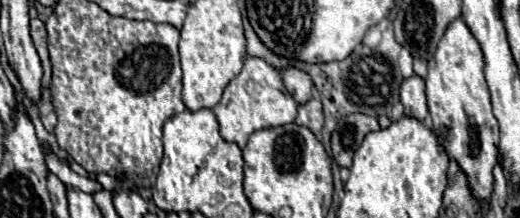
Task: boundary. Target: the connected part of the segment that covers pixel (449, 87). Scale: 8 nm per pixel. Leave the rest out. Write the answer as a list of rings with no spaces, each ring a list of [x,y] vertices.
[[[455,18],[447,26],[435,54],[427,62],[427,68],[429,74],[425,78],[425,94],[433,126],[435,130],[439,126],[449,128],[449,136],[445,140],[449,156],[455,158],[467,174],[473,196],[489,202],[493,192],[493,166],[497,162],[499,148],[499,122],[495,122],[495,114],[491,110],[491,94],[483,74],[483,50],[463,18]]]

